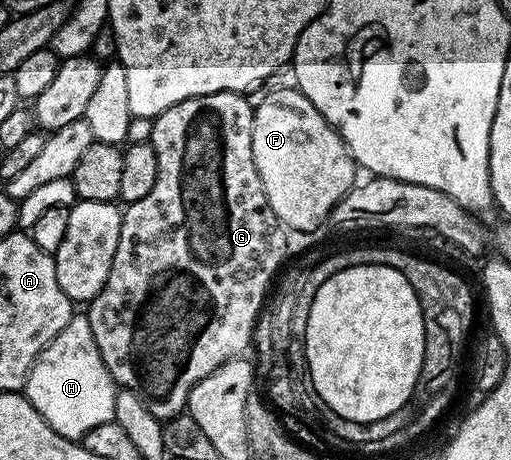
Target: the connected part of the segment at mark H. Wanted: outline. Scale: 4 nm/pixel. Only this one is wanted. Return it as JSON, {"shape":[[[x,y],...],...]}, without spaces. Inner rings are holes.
{"shape":[[[76,313],[57,332],[57,336],[39,354],[27,378],[25,397],[36,412],[49,423],[62,438],[82,439],[97,424],[105,424],[115,417],[117,387],[111,373],[101,360],[93,328],[89,328],[86,313]]]}

